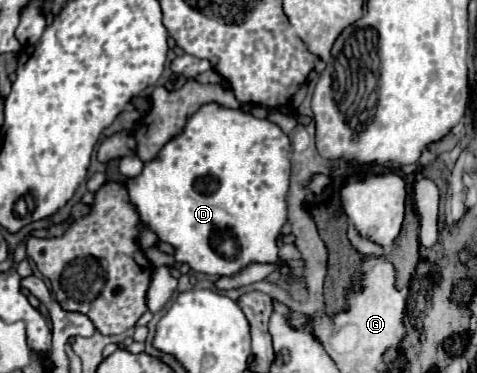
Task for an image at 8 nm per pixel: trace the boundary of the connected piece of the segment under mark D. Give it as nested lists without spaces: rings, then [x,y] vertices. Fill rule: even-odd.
[[[215,103],[211,105],[203,105],[203,109],[199,109],[185,125],[183,133],[179,137],[175,137],[173,141],[169,141],[163,151],[159,153],[157,159],[145,163],[145,169],[139,177],[129,179],[127,181],[127,189],[129,189],[129,197],[131,203],[137,207],[141,221],[159,235],[161,241],[169,243],[175,247],[175,259],[178,264],[189,263],[193,271],[199,273],[207,273],[207,275],[227,275],[233,277],[237,275],[243,267],[247,267],[249,263],[273,263],[279,261],[277,257],[277,237],[281,227],[285,225],[287,219],[287,203],[285,203],[285,195],[289,189],[289,149],[291,149],[291,141],[289,137],[269,119],[257,119],[249,113],[243,113],[239,109],[223,109]]]

